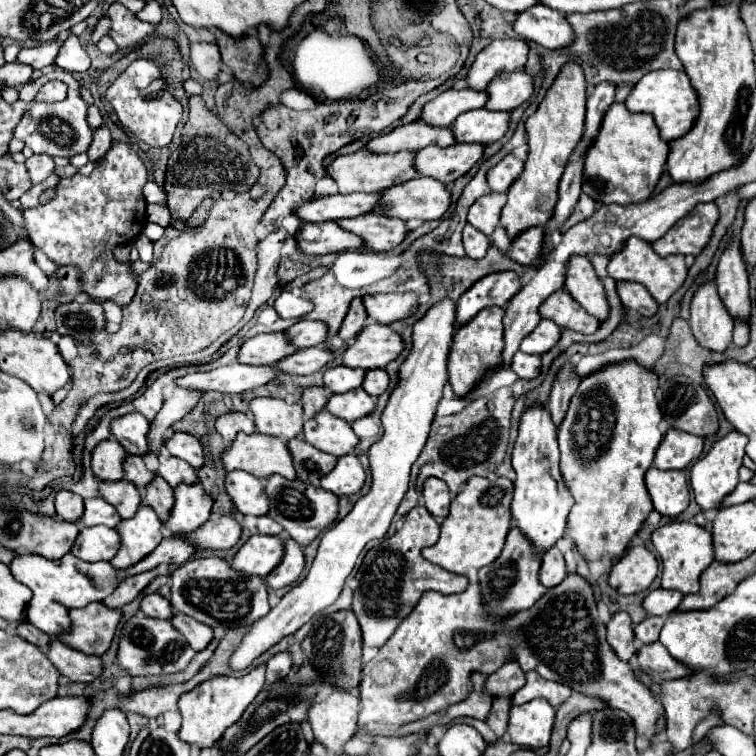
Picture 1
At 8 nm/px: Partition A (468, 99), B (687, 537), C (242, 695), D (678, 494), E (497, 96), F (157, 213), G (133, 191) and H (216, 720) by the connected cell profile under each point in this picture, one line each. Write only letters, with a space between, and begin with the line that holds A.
A
B
C H
D
E
F
G

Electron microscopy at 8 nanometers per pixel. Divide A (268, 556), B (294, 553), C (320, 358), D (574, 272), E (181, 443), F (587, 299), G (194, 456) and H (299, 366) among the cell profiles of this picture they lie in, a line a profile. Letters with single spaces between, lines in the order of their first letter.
A
B
C H
D F
E G

